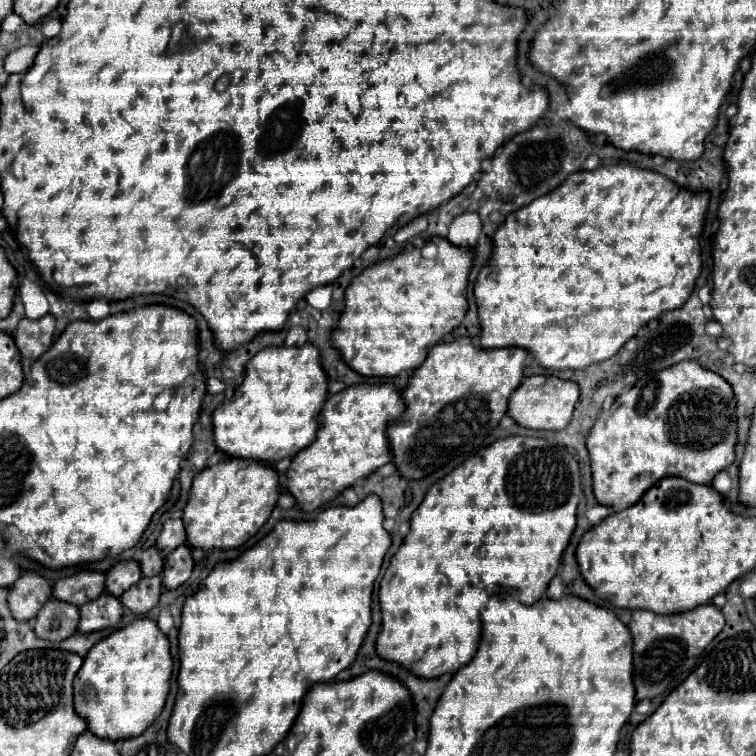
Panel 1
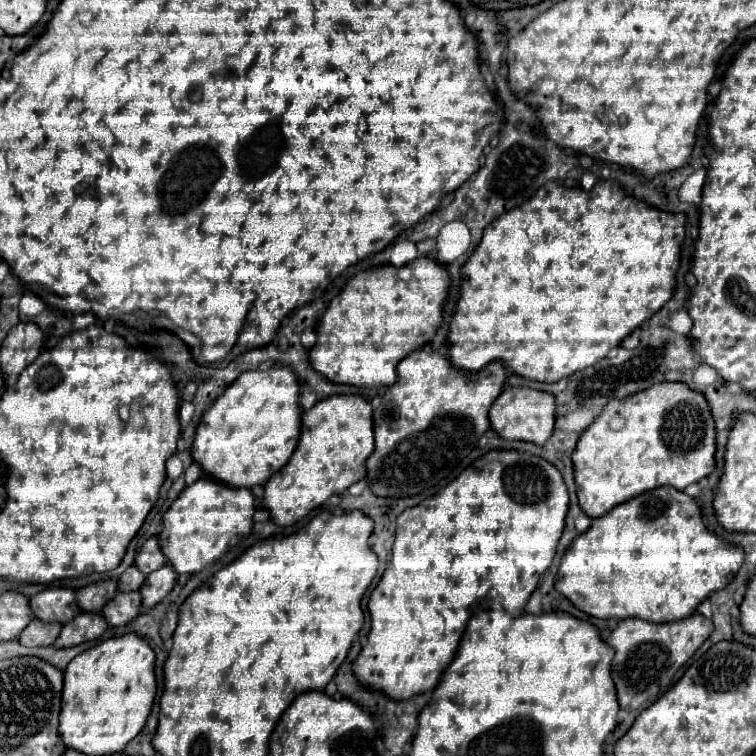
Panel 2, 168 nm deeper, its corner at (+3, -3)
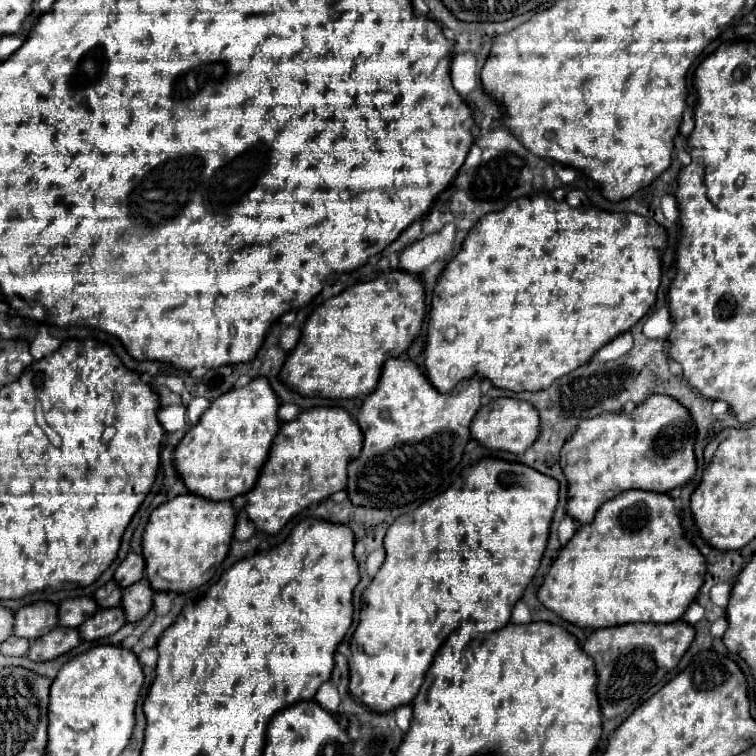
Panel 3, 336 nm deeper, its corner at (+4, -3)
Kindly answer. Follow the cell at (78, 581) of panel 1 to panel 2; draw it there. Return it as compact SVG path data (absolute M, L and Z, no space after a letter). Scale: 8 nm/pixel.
M47 588L29 598L29 606L37 620L67 624L79 614L75 604L75 592L69 588Z

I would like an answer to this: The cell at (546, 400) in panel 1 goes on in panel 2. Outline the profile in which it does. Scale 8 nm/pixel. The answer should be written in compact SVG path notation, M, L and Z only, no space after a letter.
M505 388L489 408L489 422L503 440L521 440L543 446L555 430L555 400L551 394L531 388Z

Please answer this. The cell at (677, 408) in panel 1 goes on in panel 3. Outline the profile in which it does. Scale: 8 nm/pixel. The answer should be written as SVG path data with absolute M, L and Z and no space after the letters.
M650 394L642 404L638 404L628 414L602 412L600 416L582 420L578 424L578 430L562 446L560 452L560 464L568 480L568 504L566 504L568 516L578 520L580 524L588 524L594 520L594 514L606 500L618 496L624 490L638 488L652 492L670 492L678 486L684 486L696 474L698 466L694 456L694 444L696 444L696 424L692 420L690 410L682 406L676 398L664 394Z

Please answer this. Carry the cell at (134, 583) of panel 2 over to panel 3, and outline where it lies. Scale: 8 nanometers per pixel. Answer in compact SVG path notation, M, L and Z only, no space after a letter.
M116 580L106 582L104 586L100 586L94 594L96 602L100 608L112 608L112 606L120 606L122 602L122 586Z

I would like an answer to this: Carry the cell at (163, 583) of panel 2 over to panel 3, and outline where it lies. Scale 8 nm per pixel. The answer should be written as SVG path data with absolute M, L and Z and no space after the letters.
M146 578L124 588L122 608L128 616L128 622L142 620L152 610L152 598L154 598L154 590L150 588Z

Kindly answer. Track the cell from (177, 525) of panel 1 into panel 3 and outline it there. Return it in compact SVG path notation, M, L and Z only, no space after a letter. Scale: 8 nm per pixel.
M130 552L126 556L126 560L118 566L118 570L114 574L114 580L120 582L120 586L124 586L124 588L142 580L144 578L144 564L146 564L146 560L144 560L142 554Z

